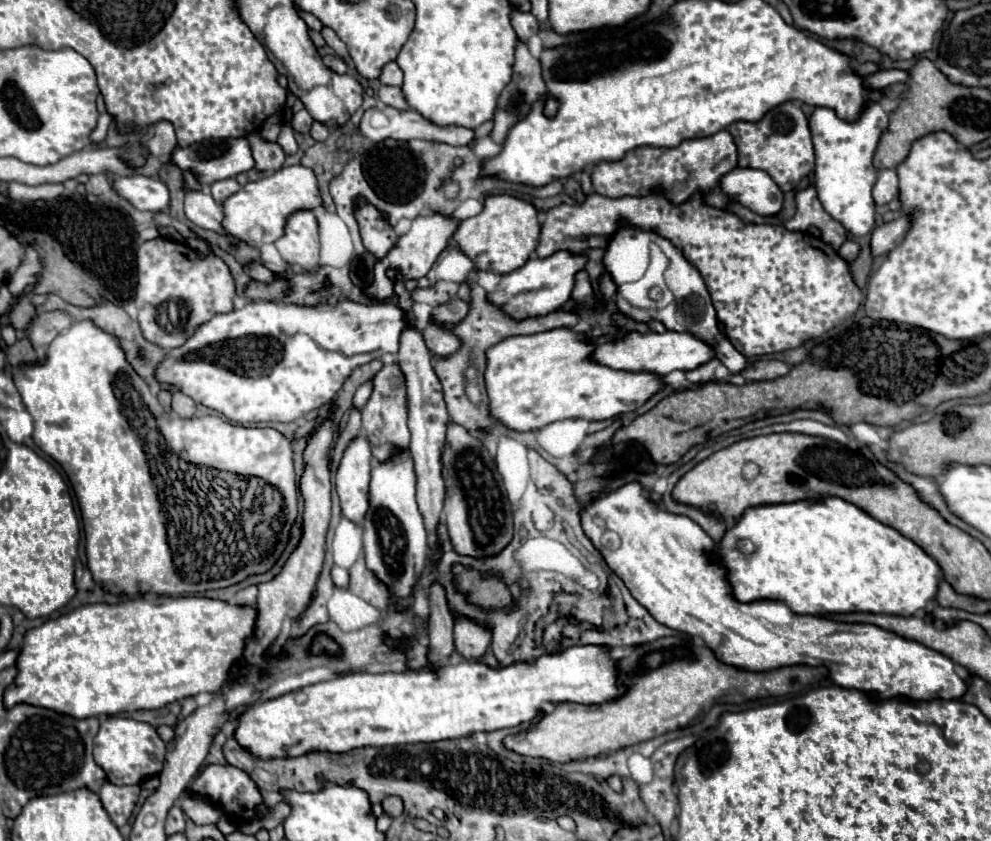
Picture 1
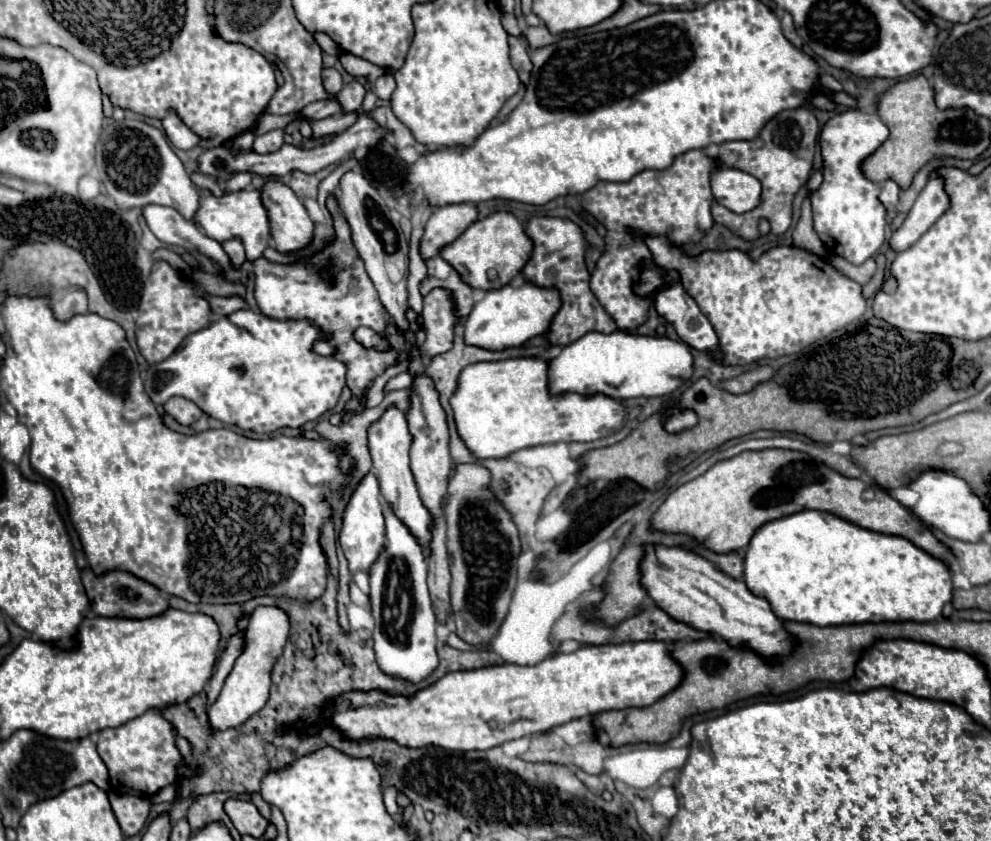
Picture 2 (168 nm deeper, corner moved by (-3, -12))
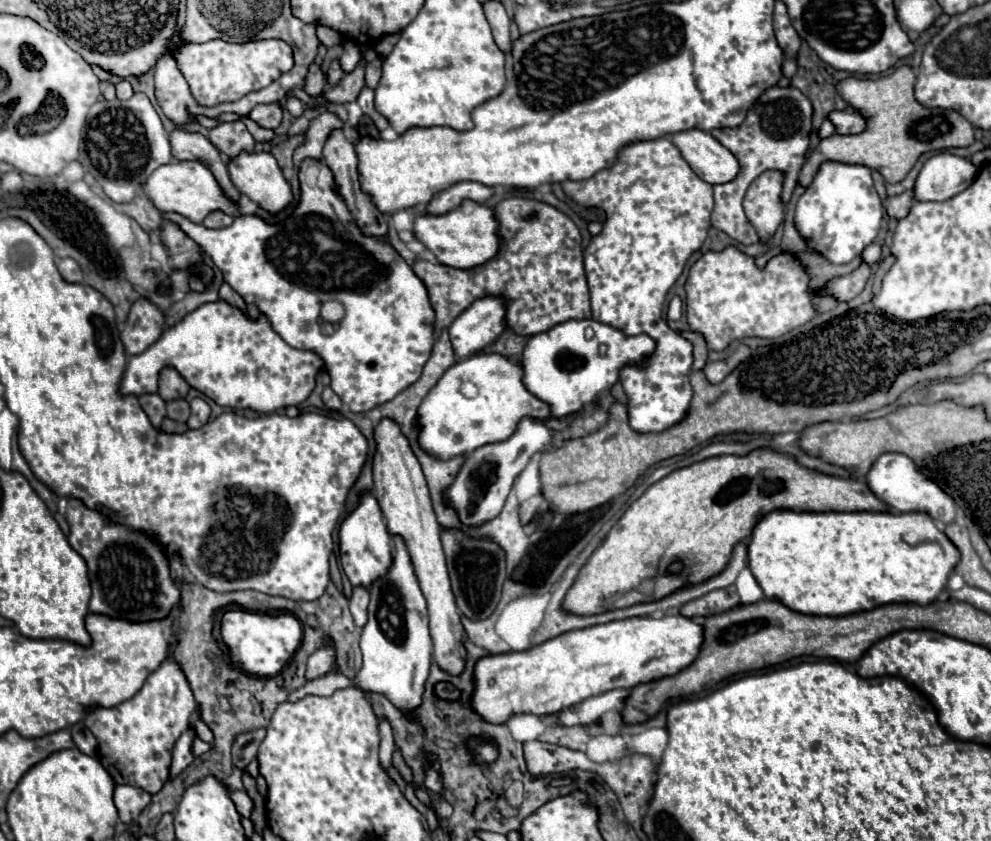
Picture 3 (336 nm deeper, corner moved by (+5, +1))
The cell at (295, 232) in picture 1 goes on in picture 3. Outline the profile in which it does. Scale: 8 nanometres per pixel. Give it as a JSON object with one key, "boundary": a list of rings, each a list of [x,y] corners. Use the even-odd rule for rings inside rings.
{"boundary":[[[242,151],[238,153],[236,157],[228,159],[228,175],[230,175],[230,181],[234,183],[234,187],[248,195],[252,201],[256,201],[260,207],[264,207],[266,211],[270,213],[278,213],[282,211],[290,201],[292,201],[292,191],[290,191],[290,185],[286,183],[276,159],[262,151],[262,153],[248,153],[248,151]]]}

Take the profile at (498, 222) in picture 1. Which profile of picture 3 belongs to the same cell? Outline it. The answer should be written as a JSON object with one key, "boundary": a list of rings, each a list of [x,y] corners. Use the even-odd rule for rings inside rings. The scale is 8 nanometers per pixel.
{"boundary":[[[462,201],[456,209],[444,215],[422,213],[414,217],[414,237],[424,243],[434,257],[448,267],[470,269],[472,265],[482,265],[488,257],[496,255],[496,217],[492,217],[492,209],[480,205],[476,201]]]}

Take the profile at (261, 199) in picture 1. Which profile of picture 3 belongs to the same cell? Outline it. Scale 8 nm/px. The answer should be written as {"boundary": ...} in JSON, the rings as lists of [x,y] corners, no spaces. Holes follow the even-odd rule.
{"boundary":[[[174,161],[168,165],[160,165],[144,183],[142,193],[152,201],[152,205],[160,213],[178,213],[192,223],[202,223],[204,217],[216,209],[222,209],[228,215],[238,215],[238,205],[228,201],[218,187],[214,175],[200,161]]]}

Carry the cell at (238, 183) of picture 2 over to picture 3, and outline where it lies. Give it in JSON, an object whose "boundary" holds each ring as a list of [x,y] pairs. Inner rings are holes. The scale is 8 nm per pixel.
{"boundary":[[[232,121],[232,123],[220,123],[208,131],[208,139],[228,157],[236,157],[240,149],[254,151],[256,141],[246,129],[242,121]]]}

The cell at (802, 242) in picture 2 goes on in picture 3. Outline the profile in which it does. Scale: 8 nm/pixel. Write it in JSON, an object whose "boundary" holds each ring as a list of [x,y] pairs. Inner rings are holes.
{"boundary":[[[906,65],[898,67],[892,75],[880,79],[842,79],[836,89],[840,97],[866,119],[866,129],[858,135],[834,133],[822,139],[800,169],[798,183],[808,187],[824,161],[866,165],[870,169],[880,171],[886,183],[900,183],[922,153],[950,147],[968,147],[974,141],[972,125],[956,111],[922,107],[914,99],[914,81],[916,77]]]}

